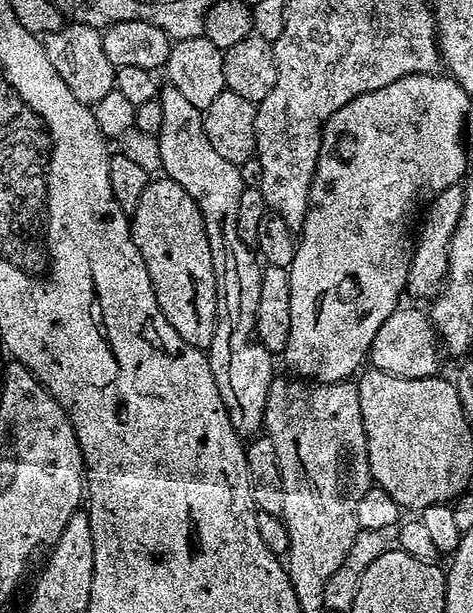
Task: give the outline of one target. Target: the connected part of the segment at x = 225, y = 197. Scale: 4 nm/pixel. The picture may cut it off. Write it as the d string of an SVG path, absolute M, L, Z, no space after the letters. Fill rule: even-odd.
M170 84L160 89L158 96L161 104L161 132L157 135L161 144L162 173L171 178L197 204L203 217L203 227L209 240L209 248L213 252L213 268L217 280L217 332L213 332L213 344L209 351L213 380L217 380L217 392L221 392L221 404L225 404L225 412L229 412L229 424L240 438L250 440L264 429L265 400L269 396L269 388L277 371L271 367L272 351L266 350L255 335L255 317L257 316L257 300L261 300L261 262L253 253L252 247L241 240L237 232L237 204L241 200L241 192L245 185L243 174L236 163L224 160L209 144L209 136L203 131L203 111L193 108L177 88Z

